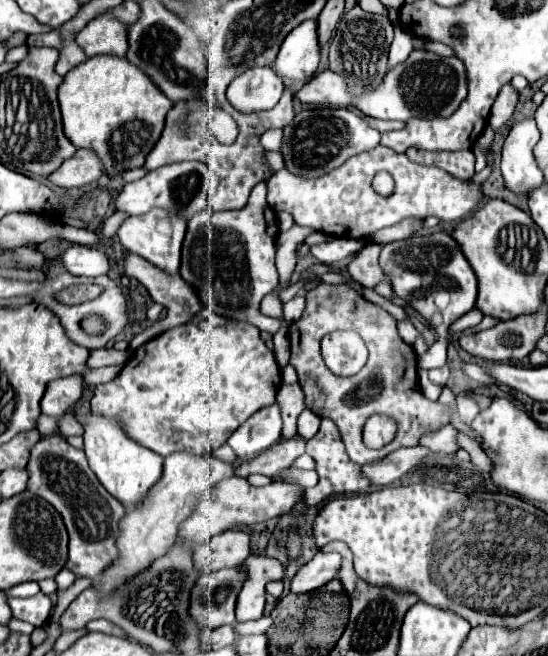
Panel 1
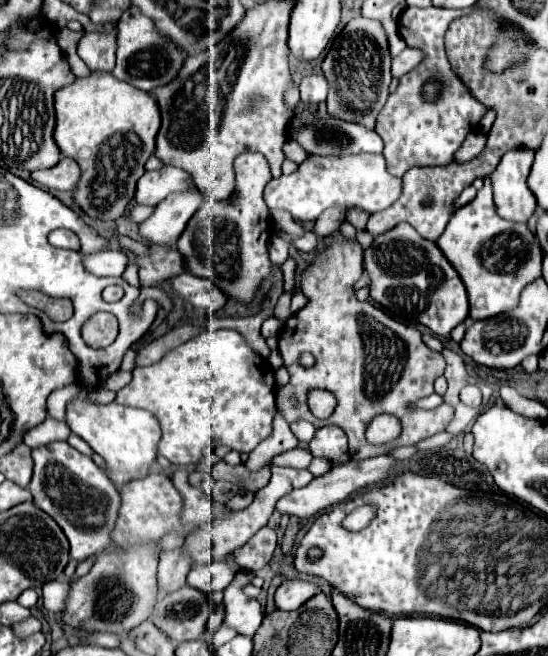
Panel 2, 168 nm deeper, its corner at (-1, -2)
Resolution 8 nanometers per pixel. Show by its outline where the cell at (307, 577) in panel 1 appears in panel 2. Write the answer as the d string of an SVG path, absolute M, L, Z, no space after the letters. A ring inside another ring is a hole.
M287 580L283 582L275 592L275 606L279 610L297 610L303 606L313 594L317 592L317 586L307 580Z

